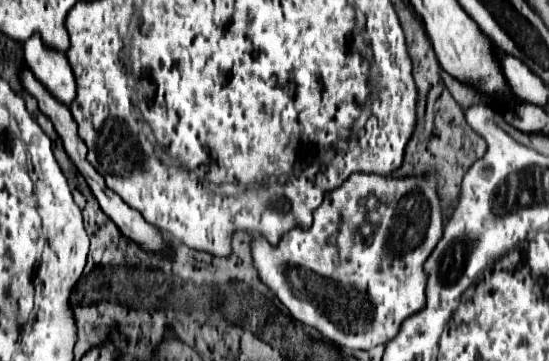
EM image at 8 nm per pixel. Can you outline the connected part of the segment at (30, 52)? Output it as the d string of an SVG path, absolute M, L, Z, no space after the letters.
M30 37L24 43L26 65L34 73L34 77L64 105L70 105L76 97L76 79L72 67L62 53L54 53L54 49L46 49L38 37Z

